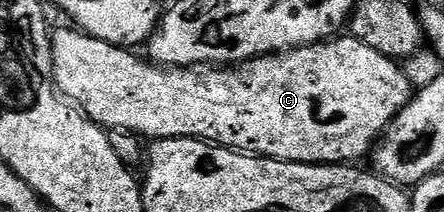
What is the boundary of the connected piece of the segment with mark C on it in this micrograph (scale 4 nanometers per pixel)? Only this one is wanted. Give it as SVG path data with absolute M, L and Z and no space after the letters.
M75 27L60 29L51 34L52 38L52 69L56 73L56 88L64 92L64 96L79 107L95 125L105 131L123 129L141 139L178 139L189 137L195 141L207 141L214 145L223 145L226 149L235 149L237 153L247 153L253 157L269 157L275 161L293 161L303 165L334 165L337 163L356 163L359 157L367 158L374 146L383 137L388 124L398 116L414 96L414 86L408 74L400 69L395 60L378 51L374 47L366 47L356 37L337 35L327 41L315 41L312 45L301 45L299 49L285 49L283 53L268 53L264 57L255 57L249 61L241 61L235 67L161 67L155 63L145 63L135 57L135 52L119 45L111 45L102 39L92 37Z

